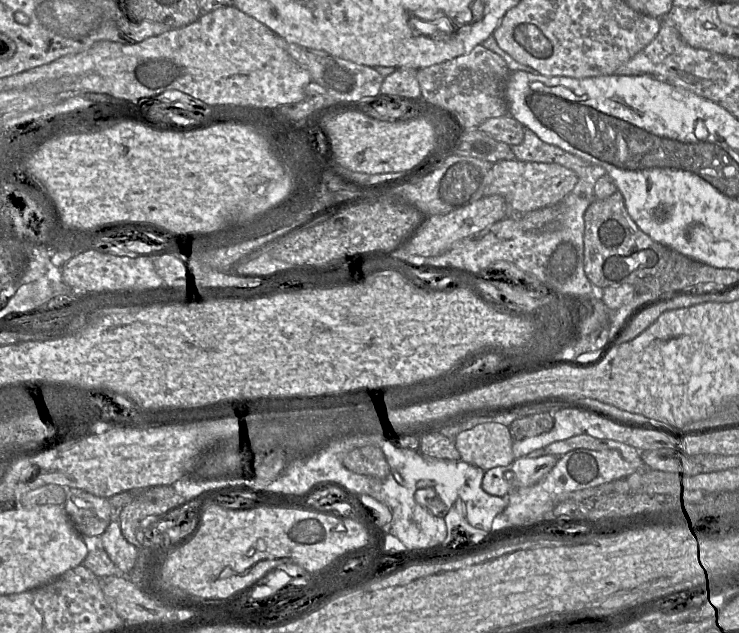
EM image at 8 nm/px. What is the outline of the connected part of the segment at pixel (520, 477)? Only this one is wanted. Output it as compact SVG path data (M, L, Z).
M555 455L516 458L507 466L485 471L482 488L490 495L502 497L513 488L532 486L551 471L558 459Z

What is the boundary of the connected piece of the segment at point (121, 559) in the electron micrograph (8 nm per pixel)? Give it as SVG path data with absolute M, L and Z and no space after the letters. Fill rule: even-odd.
M119 511L116 513L116 519L110 522L101 535L101 541L109 558L124 574L129 574L136 565L140 550L124 537Z

